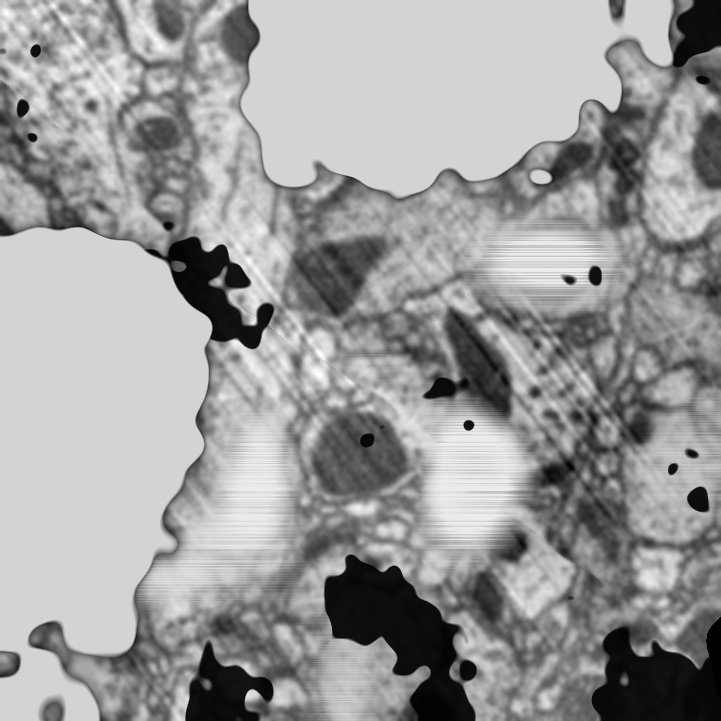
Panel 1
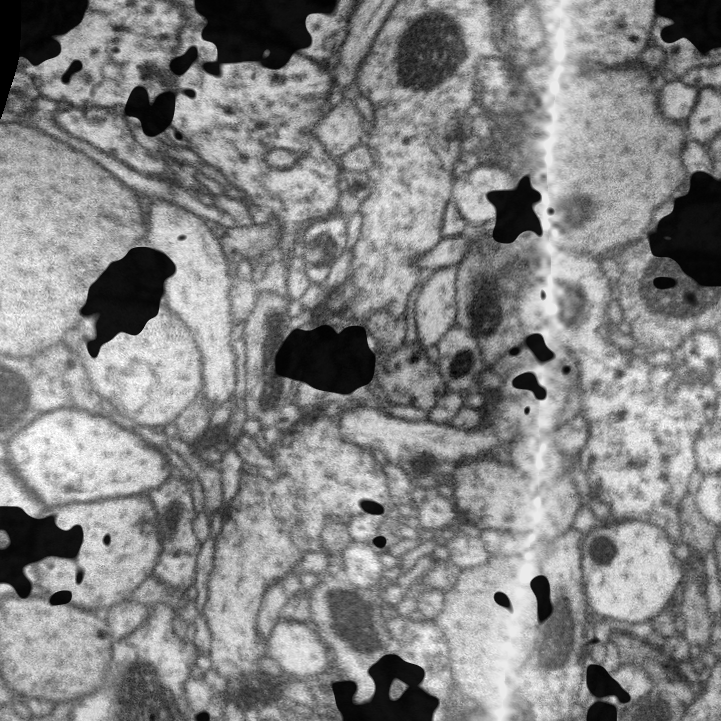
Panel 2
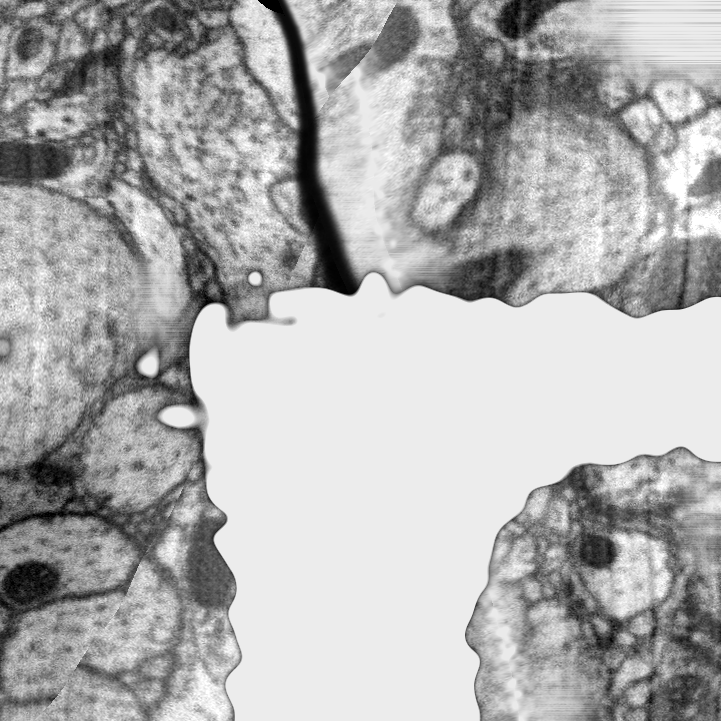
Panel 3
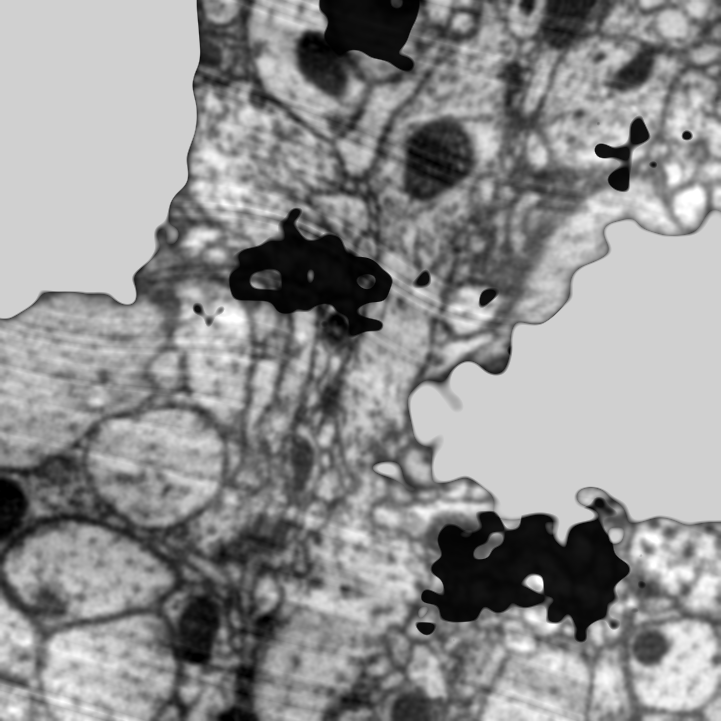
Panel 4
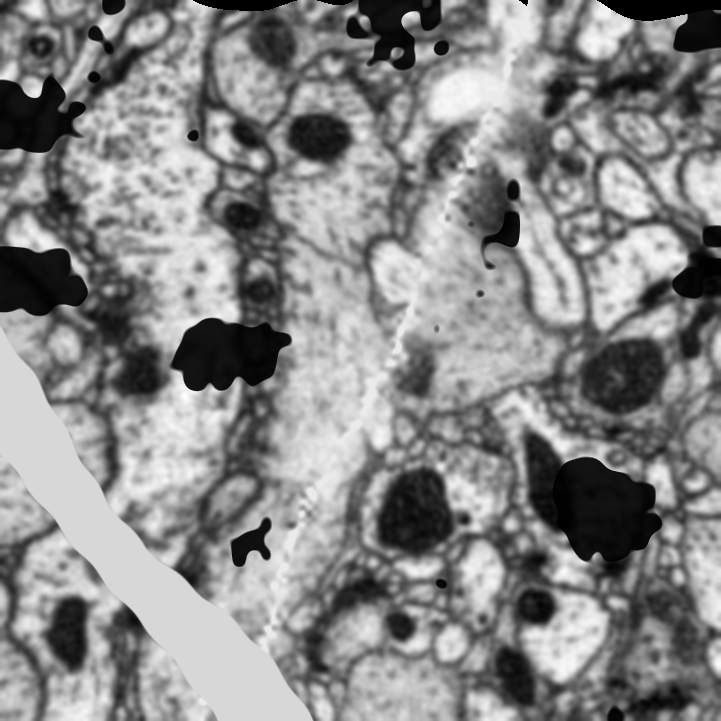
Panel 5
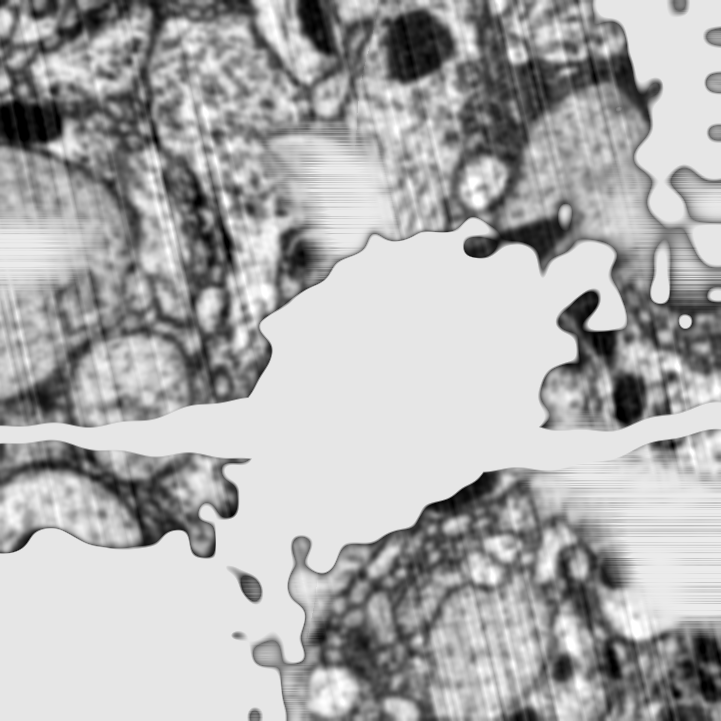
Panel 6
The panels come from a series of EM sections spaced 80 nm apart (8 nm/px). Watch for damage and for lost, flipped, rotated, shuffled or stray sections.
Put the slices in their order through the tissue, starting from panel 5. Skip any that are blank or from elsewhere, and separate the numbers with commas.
5, 1, 3, 6, 4, 2

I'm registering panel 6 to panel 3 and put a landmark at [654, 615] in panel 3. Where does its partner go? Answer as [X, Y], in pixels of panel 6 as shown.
[661, 640]

